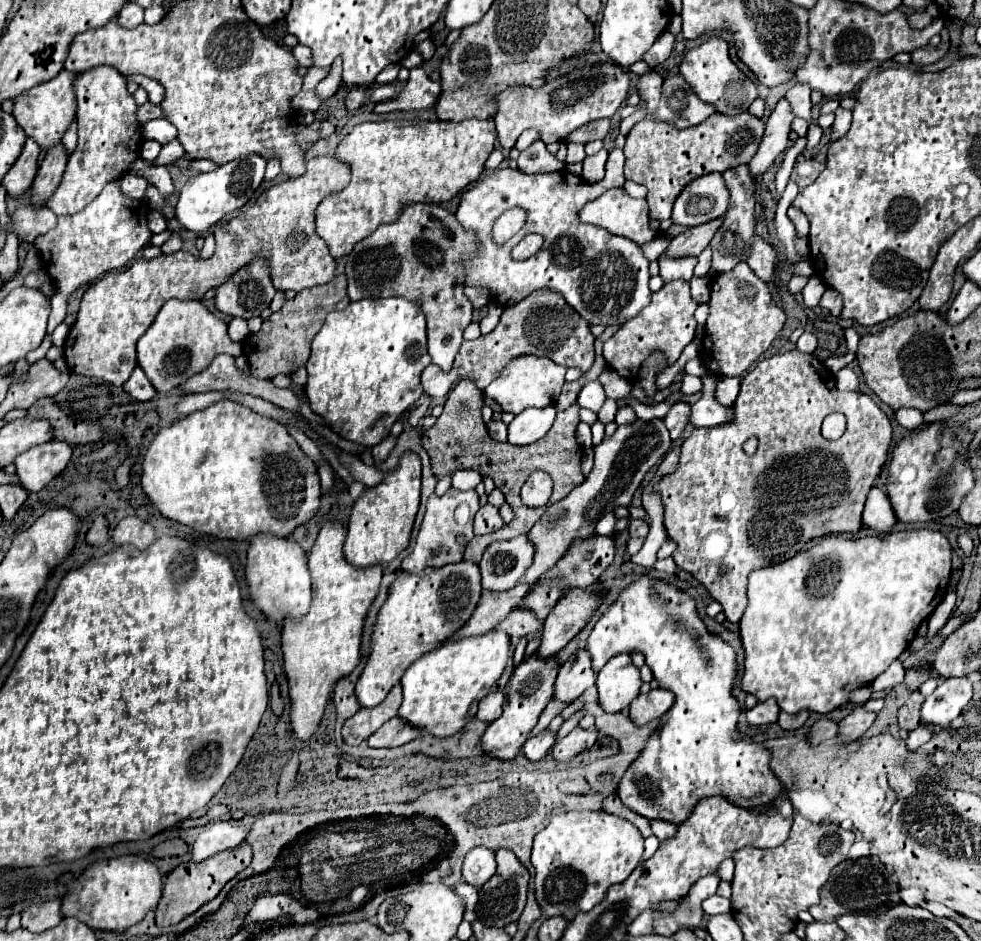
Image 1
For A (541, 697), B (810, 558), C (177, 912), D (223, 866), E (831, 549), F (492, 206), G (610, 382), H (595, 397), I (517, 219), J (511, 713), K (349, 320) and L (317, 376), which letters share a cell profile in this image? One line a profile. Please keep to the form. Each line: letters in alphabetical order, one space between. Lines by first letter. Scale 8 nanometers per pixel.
A J
B E
C D
F
G
H
I
K L

